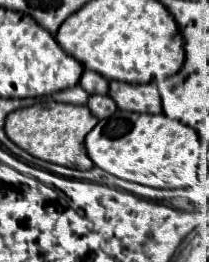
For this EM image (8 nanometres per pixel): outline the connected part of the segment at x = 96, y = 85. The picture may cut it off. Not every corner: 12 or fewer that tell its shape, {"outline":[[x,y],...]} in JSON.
{"outline":[[86,69],[80,87],[86,93],[106,95],[108,79]]}

